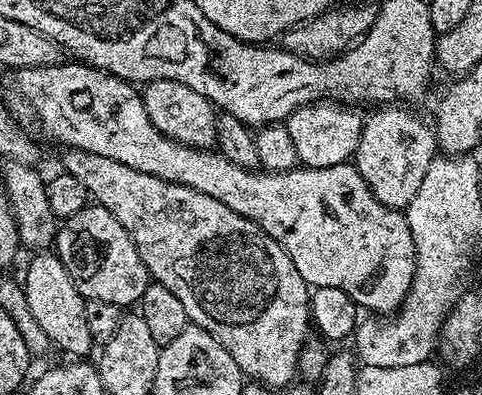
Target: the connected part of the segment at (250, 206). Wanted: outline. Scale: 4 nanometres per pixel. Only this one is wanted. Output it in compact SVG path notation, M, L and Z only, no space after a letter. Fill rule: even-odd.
M65 60L53 68L18 71L17 78L20 92L31 101L44 128L53 137L60 138L64 147L97 152L97 156L109 156L109 160L137 168L137 172L149 172L149 176L205 192L205 196L229 204L233 212L253 220L253 224L277 240L277 244L285 248L289 260L293 260L295 267L304 271L315 286L341 288L341 292L349 292L356 306L379 316L390 316L399 309L415 274L415 245L407 215L381 204L351 162L333 164L329 168L296 168L276 174L237 168L237 164L214 149L198 150L157 132L153 120L149 120L149 112L145 112L142 93L132 83L115 78L106 70L96 70L78 60Z

